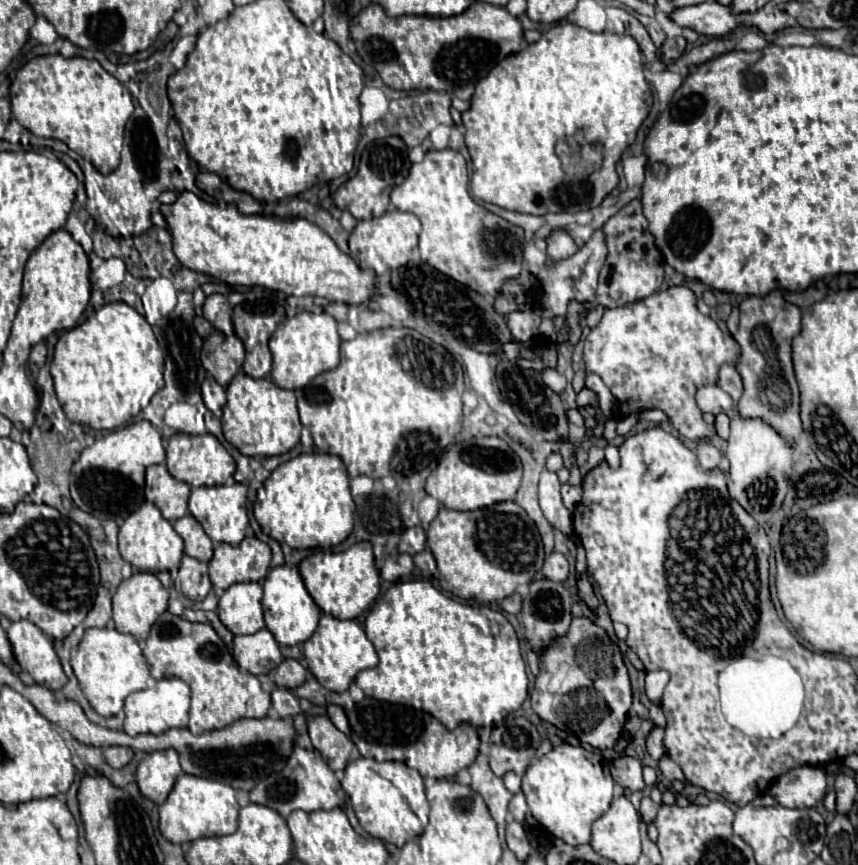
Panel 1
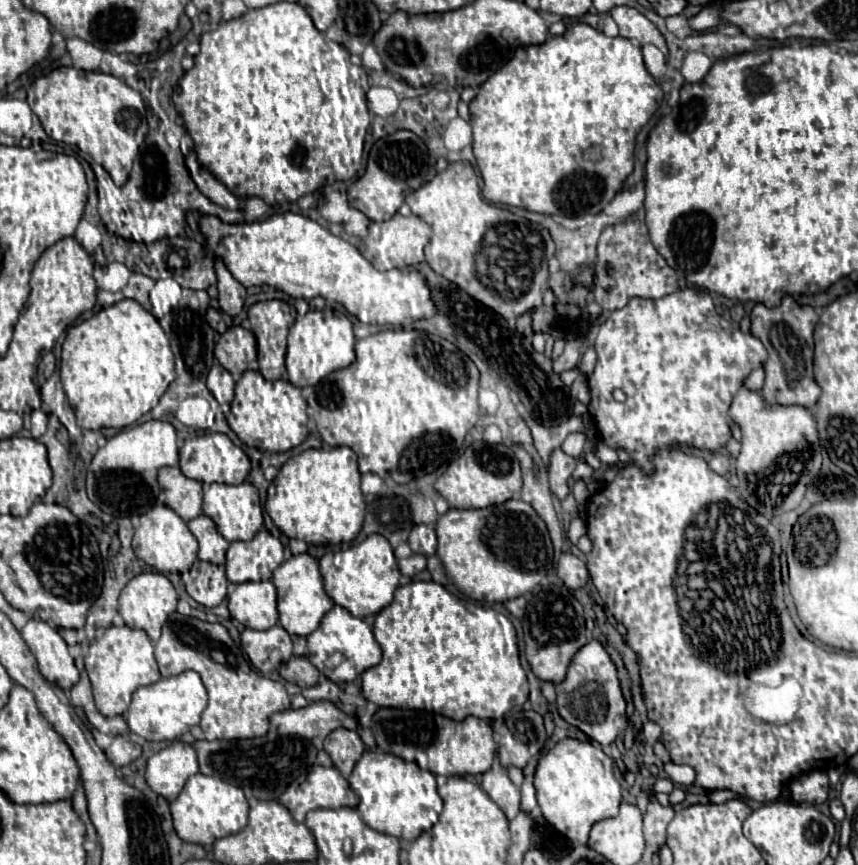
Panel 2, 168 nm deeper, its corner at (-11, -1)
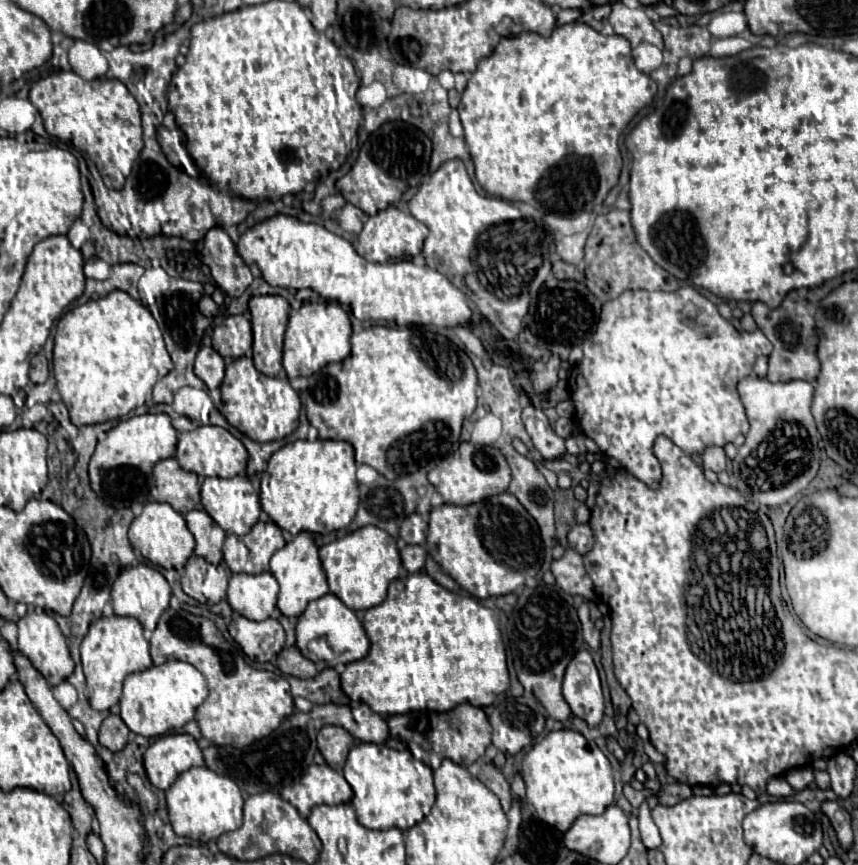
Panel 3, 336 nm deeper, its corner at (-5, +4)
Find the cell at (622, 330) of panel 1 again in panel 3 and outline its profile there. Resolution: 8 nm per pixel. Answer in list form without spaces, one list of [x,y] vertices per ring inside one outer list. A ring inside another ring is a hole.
[[[623,292],[619,298],[603,304],[597,330],[583,342],[583,360],[571,374],[569,394],[583,434],[591,438],[603,454],[615,458],[631,476],[653,488],[661,482],[661,464],[653,454],[657,436],[671,438],[687,454],[699,454],[709,446],[733,442],[737,434],[747,434],[749,422],[737,394],[737,382],[753,372],[755,350],[757,356],[771,354],[773,350],[773,344],[761,330],[751,332],[757,334],[757,338],[749,332],[739,334],[731,322],[719,316],[715,304],[709,300],[703,304],[703,312],[699,312],[681,292]]]

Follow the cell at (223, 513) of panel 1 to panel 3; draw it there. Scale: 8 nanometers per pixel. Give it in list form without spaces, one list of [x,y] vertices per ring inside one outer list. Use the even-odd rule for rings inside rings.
[[[239,474],[233,478],[205,478],[200,497],[203,510],[229,534],[247,534],[259,520],[259,494],[247,476]]]

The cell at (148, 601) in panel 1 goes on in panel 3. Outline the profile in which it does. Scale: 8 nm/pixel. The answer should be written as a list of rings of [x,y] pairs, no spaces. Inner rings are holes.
[[[137,564],[121,570],[117,580],[113,582],[111,588],[111,602],[113,610],[117,616],[133,616],[141,622],[143,628],[155,630],[159,616],[169,608],[169,598],[171,598],[171,586],[165,580],[165,576],[147,564]]]

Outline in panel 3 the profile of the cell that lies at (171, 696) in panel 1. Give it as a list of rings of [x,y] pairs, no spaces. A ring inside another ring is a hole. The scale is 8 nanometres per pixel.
[[[169,660],[165,664],[133,672],[125,678],[123,696],[119,702],[121,718],[127,728],[139,736],[163,736],[193,720],[197,708],[205,702],[207,694],[207,682],[195,666],[181,660]]]

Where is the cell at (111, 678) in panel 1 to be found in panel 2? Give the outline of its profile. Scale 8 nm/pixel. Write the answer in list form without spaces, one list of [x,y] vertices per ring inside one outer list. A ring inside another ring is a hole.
[[[107,627],[89,647],[85,657],[85,669],[89,673],[93,685],[93,697],[99,713],[105,717],[123,715],[131,703],[131,695],[137,687],[145,687],[157,683],[161,679],[155,657],[153,645],[145,631],[131,629],[131,627]]]

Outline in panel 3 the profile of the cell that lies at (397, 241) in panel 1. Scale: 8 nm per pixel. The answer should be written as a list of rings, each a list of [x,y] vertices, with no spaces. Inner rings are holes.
[[[389,206],[365,222],[361,234],[357,236],[357,252],[367,262],[387,262],[391,258],[413,258],[413,256],[421,254],[427,234],[429,234],[429,230],[423,222],[415,220],[409,212]]]

